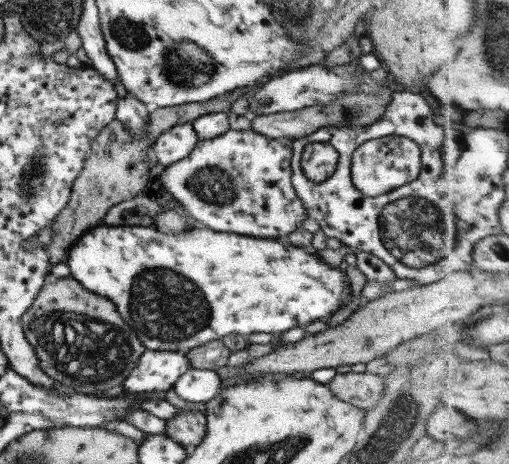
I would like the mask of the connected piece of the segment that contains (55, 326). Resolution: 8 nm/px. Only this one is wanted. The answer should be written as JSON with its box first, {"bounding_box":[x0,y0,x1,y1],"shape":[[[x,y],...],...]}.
{"bounding_box":[21,276,146,394],"shape":[[[73,276],[43,285],[21,318],[21,325],[39,359],[39,368],[49,378],[70,391],[83,382],[93,382],[93,390],[75,390],[79,394],[97,394],[121,386],[146,351],[136,331],[121,319],[115,303],[87,290]]]}

